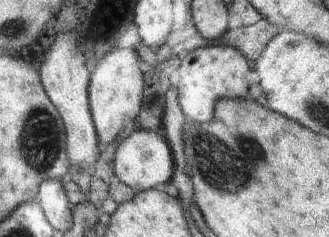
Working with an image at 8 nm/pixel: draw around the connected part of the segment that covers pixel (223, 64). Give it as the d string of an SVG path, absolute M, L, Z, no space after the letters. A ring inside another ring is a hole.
M212 43L211 45L201 46L192 50L181 60L179 67L179 83L178 90L178 104L182 108L185 116L190 120L198 122L208 122L214 116L216 102L221 98L244 98L248 96L248 80L246 76L250 74L250 66L246 62L246 58L236 47L230 45L221 45L220 43Z

